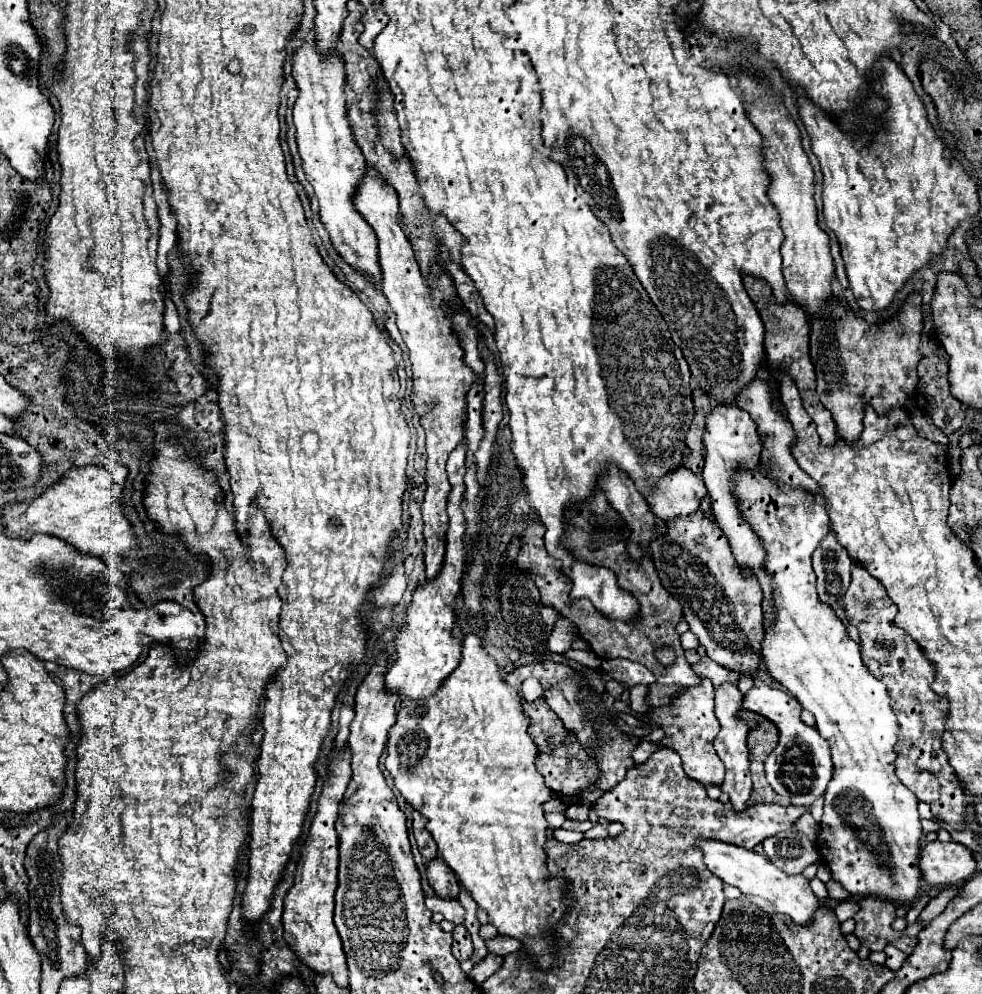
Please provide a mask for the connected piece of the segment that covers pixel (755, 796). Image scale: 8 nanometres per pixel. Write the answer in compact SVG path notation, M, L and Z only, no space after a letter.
M751 773L751 777L753 777L753 783L755 783L751 797L749 797L751 805L755 805L755 803L785 803L785 801L777 801L779 795L773 789L769 789L763 773L755 773L755 775Z

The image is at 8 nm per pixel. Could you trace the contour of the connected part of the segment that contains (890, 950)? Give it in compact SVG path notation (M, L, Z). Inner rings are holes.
M891 945L885 949L885 955L887 955L885 965L887 965L891 971L897 971L897 969L903 965L903 961L907 959L907 955L905 955L903 951L899 951L899 949L891 947Z

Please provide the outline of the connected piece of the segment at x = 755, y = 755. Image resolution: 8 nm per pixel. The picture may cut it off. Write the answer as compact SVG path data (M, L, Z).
M739 713L743 721L747 721L749 735L747 735L747 745L749 745L749 761L751 763L763 763L765 757L775 749L779 733L775 731L775 725L767 721L765 717L759 717L757 713Z

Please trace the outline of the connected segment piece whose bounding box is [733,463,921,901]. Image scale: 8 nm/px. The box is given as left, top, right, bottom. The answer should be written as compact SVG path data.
M759 463L757 469L739 469L733 477L733 483L735 483L735 499L737 499L737 507L739 507L739 513L741 517L745 519L745 523L753 529L753 533L759 537L763 549L765 549L765 559L763 559L763 569L769 573L771 577L771 593L773 593L773 607L775 607L775 621L771 625L763 625L763 631L765 631L765 637L761 641L761 657L763 657L763 665L767 669L767 673L779 681L801 705L801 709L809 711L813 717L815 717L815 723L817 723L817 729L819 733L825 737L825 741L829 743L829 749L831 749L831 759L833 759L833 777L831 777L831 783L827 785L827 791L825 791L825 811L823 811L823 817L821 817L821 831L819 831L819 837L817 837L817 845L819 845L819 853L825 861L825 865L831 869L831 875L835 881L839 881L851 895L881 895L881 897L889 897L893 901L911 901L919 889L919 881L921 881L921 871L919 871L919 837L921 837L921 817L919 817L919 811L917 811L917 797L915 793L911 793L901 781L899 777L895 775L895 757L897 753L893 751L893 745L897 743L897 719L895 719L895 713L891 711L891 705L889 705L889 695L887 695L887 689L885 685L875 679L863 665L861 661L861 655L859 655L859 645L855 641L851 641L847 635L845 635L845 625L843 621L835 615L835 611L829 607L829 605L823 605L817 601L817 591L815 591L815 573L813 573L813 567L811 567L811 553L817 549L819 541L829 533L827 529L827 507L825 507L825 499L823 497L813 497L811 493L807 493L805 489L795 489L791 485L785 485L781 481L777 481L775 477L769 475L767 471L767 465L765 463Z

